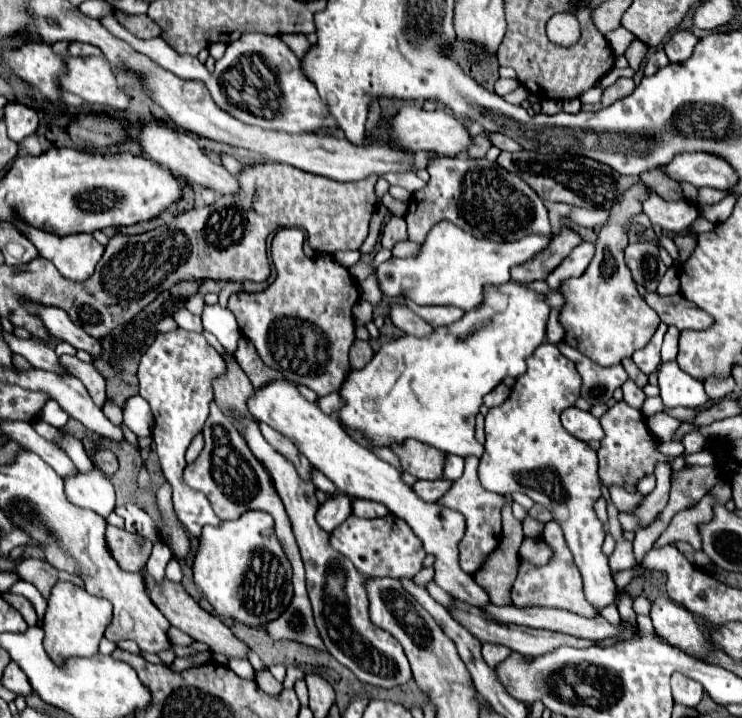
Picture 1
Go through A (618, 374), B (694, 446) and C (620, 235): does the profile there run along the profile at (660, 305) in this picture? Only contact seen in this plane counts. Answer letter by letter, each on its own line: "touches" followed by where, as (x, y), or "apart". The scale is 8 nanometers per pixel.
A: apart
B: apart
C: touches (653, 309)

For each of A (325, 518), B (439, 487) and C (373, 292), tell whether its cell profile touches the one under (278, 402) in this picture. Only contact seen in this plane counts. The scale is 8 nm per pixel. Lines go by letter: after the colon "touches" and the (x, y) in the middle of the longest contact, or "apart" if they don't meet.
A: touches (344, 495)
B: touches (421, 498)
C: apart

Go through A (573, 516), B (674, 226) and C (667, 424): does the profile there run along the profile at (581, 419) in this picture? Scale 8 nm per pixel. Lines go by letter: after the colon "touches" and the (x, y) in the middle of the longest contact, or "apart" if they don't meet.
A: touches (567, 430)
B: apart
C: apart

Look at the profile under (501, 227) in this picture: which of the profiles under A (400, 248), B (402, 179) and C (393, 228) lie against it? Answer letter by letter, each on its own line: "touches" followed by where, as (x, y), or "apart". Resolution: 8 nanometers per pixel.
A: touches (414, 241)
B: touches (419, 189)
C: touches (406, 229)

